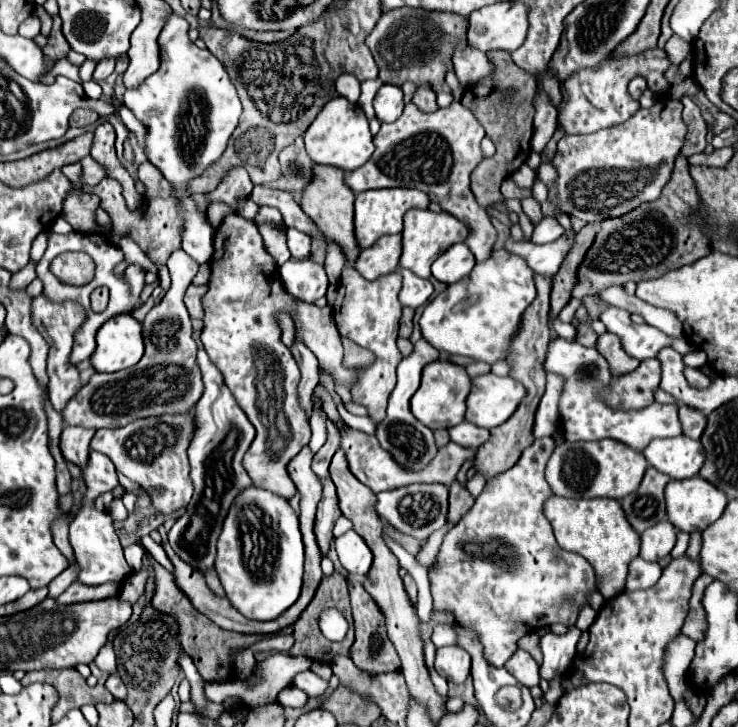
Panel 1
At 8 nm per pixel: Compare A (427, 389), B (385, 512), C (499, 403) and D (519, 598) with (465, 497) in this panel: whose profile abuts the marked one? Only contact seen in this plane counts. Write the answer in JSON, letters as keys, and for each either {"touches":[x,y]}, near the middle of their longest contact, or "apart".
{"A":"apart","B":{"touches":[448,503]},"C":"apart","D":{"touches":[465,512]}}

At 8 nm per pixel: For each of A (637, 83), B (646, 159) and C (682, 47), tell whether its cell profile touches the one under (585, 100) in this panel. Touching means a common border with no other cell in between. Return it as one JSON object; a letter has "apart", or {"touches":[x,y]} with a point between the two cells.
{"A":{"touches":[630,80]},"B":{"touches":[602,128]},"C":{"touches":[666,57]}}

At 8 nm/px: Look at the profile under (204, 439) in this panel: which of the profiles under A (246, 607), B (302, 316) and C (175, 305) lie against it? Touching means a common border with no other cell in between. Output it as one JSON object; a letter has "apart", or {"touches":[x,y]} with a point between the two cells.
{"A":{"touches":[223,522]},"B":{"touches":[240,408]},"C":{"touches":[201,379]}}

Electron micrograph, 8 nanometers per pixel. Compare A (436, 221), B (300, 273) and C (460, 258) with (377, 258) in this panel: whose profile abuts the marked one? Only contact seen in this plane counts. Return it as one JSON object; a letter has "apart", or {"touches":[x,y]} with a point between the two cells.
{"A":{"touches":[401,250]},"B":"apart","C":"apart"}

